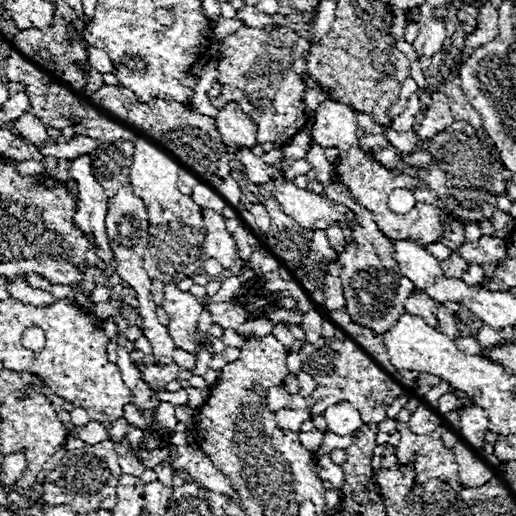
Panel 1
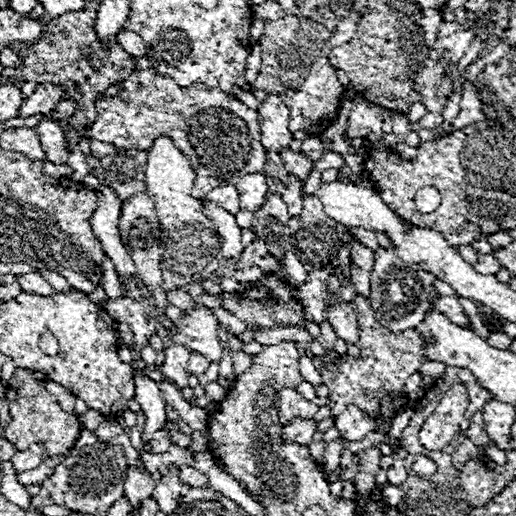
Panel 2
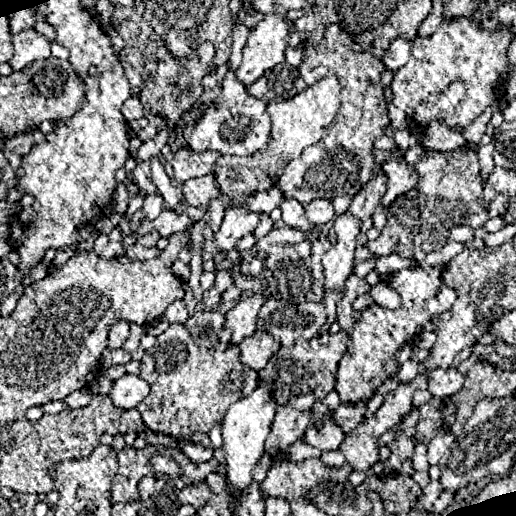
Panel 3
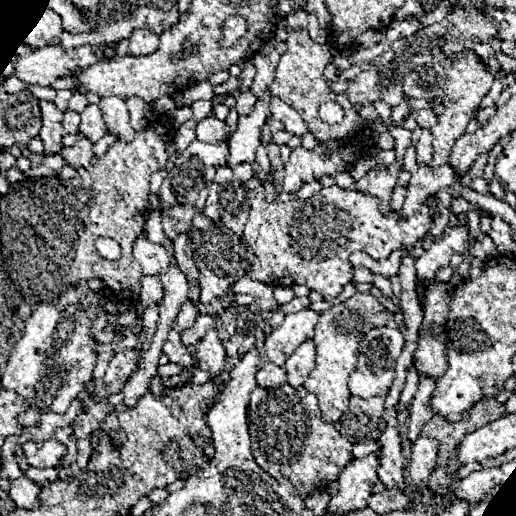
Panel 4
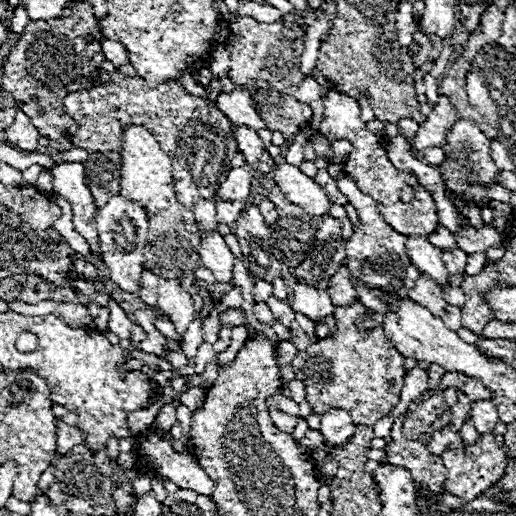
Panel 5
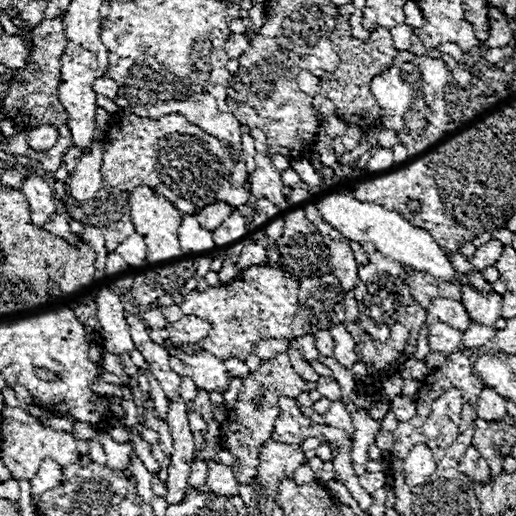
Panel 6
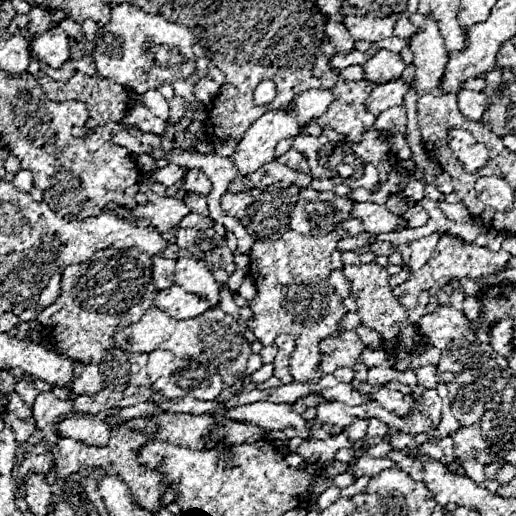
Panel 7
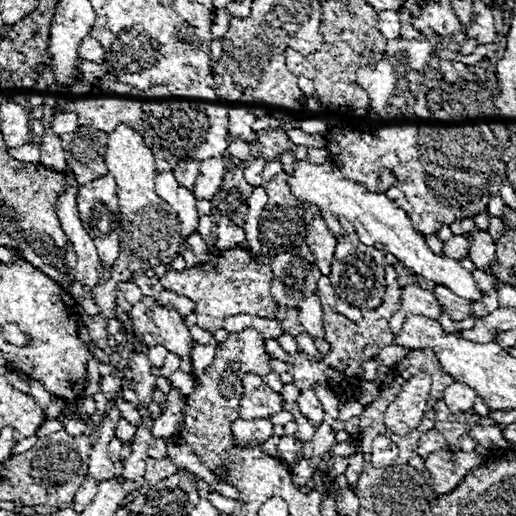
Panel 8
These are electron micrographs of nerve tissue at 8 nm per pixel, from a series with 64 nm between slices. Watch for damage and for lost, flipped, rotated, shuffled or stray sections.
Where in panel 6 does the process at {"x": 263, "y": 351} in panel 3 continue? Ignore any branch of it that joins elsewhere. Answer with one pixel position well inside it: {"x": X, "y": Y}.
{"x": 345, "y": 266}

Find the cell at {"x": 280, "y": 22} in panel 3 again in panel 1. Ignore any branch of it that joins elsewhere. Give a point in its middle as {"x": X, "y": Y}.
{"x": 91, "y": 217}

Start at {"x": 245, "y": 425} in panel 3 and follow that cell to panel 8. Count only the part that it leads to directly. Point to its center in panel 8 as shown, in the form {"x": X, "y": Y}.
{"x": 505, "y": 383}

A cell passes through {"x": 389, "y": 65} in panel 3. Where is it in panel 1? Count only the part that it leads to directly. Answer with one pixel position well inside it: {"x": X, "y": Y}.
{"x": 99, "y": 59}

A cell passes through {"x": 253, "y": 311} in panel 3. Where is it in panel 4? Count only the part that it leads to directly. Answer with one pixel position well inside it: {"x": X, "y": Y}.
{"x": 242, "y": 145}

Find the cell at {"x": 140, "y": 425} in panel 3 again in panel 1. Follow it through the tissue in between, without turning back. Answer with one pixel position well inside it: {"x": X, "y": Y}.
{"x": 362, "y": 510}

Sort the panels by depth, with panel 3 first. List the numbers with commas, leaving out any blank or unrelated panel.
3, 5, 1, 2, 8, 6, 7, 4

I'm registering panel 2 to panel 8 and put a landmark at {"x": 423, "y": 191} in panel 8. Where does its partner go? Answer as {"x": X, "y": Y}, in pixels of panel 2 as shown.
{"x": 463, "y": 212}

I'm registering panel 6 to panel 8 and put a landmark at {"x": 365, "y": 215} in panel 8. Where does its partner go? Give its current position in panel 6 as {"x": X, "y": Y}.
{"x": 383, "y": 234}

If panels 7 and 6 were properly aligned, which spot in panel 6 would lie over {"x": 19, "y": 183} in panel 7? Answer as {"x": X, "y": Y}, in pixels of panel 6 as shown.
{"x": 237, "y": 39}

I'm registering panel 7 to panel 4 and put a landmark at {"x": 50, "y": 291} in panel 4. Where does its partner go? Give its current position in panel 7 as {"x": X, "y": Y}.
{"x": 214, "y": 43}

